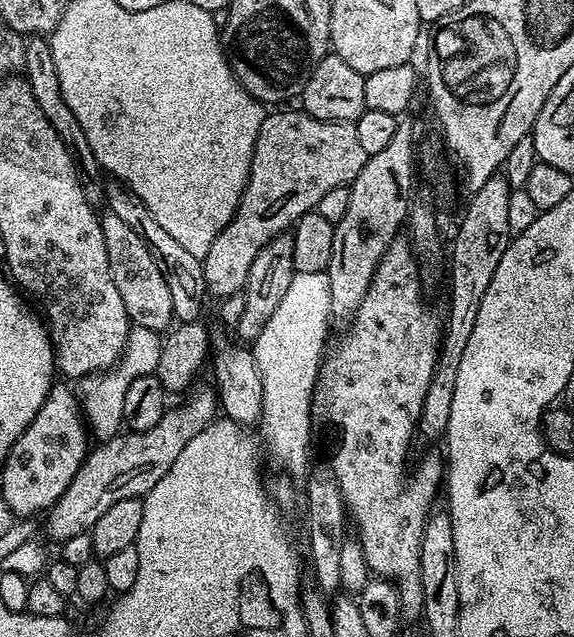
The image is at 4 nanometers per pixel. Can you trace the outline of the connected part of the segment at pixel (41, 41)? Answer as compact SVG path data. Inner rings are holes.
M31 35L26 38L26 43L24 72L25 80L33 91L33 99L37 99L37 107L41 107L45 119L49 119L49 127L53 127L61 143L65 143L65 151L69 151L69 159L73 159L77 179L81 179L85 199L92 203L102 202L105 197L105 171L97 163L93 147L89 147L89 139L85 139L85 131L81 131L81 123L77 123L77 115L73 115L69 103L65 103L65 95L61 95L61 82L57 80L51 42L46 36Z

